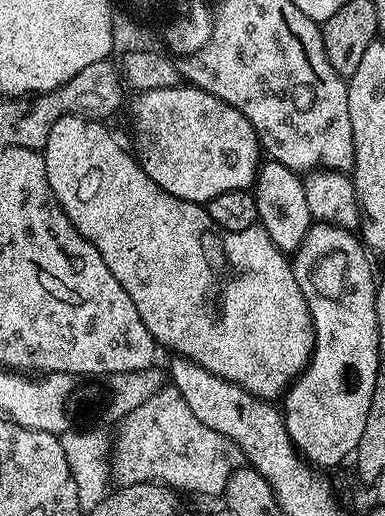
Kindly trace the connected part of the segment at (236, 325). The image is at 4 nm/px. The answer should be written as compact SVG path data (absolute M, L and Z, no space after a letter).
M64 114L51 128L51 134L47 136L47 144L43 151L45 156L45 167L47 168L47 180L51 184L51 192L57 198L57 202L63 208L63 212L71 220L78 232L103 256L103 264L111 268L111 276L123 284L127 296L139 308L139 316L143 316L143 324L147 324L147 332L151 332L154 343L158 347L166 346L174 350L174 355L189 358L195 364L207 368L215 376L219 376L228 382L239 384L247 392L251 392L257 398L266 400L277 400L284 395L286 389L293 385L294 378L304 370L313 354L313 321L307 300L295 280L295 272L287 257L286 251L280 250L267 236L267 232L260 224L247 228L243 232L227 232L211 220L208 209L202 203L188 202L179 196L171 196L143 168L137 163L136 157L128 149L125 150L113 139L113 134L108 130L106 123L92 118L80 118L78 114Z

